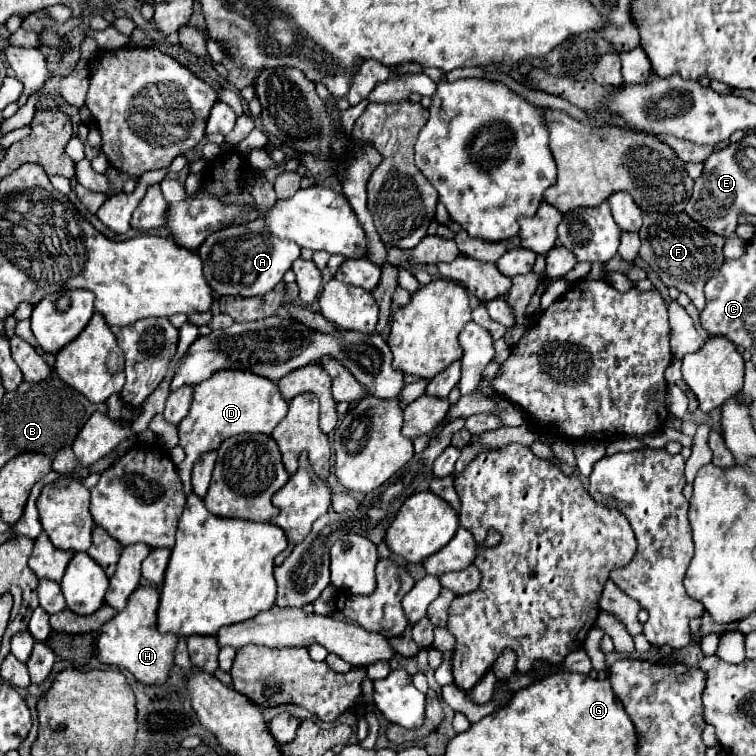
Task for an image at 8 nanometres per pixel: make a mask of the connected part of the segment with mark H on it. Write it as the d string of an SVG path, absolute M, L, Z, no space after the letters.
M138 586L128 600L128 606L102 626L98 638L98 660L102 664L118 666L134 674L140 684L164 684L174 666L174 650L178 644L176 634L160 634L156 628L156 608L160 592L154 586Z

